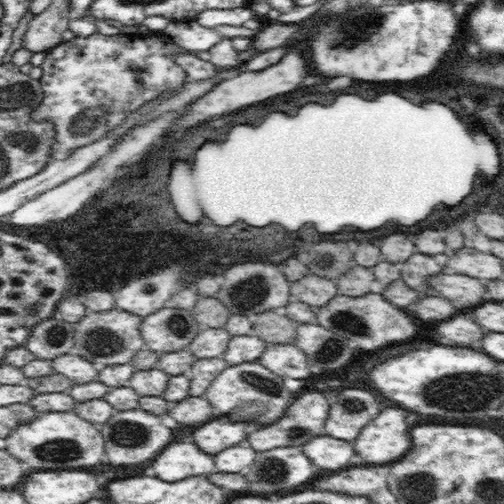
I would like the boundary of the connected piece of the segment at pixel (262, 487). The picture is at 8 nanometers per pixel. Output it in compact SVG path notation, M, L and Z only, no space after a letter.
M302 446L273 448L256 452L252 466L244 474L248 480L248 494L278 492L302 484L311 484L316 476L326 472L316 468Z

